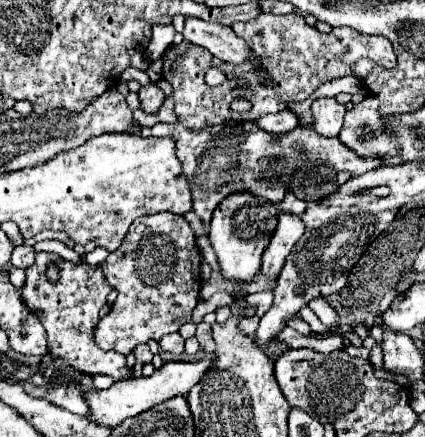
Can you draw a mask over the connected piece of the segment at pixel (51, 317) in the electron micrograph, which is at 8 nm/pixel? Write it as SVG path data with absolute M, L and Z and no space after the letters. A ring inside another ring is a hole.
M38 252L36 254L36 262L26 270L26 286L22 288L22 298L26 300L26 304L30 304L30 308L34 308L34 312L38 312L38 318L42 320L46 332L48 332L48 344L50 344L50 354L64 358L66 362L70 362L76 370L86 372L86 374L106 374L112 376L114 380L126 380L134 376L134 370L126 364L126 356L116 354L116 352L104 352L96 346L94 342L94 326L100 322L100 308L106 304L106 296L112 292L112 286L108 284L108 280L104 278L102 270L98 266L86 264L86 262L66 262L56 254L48 254L48 252ZM48 264L58 266L58 280L48 280L46 276L46 268Z

